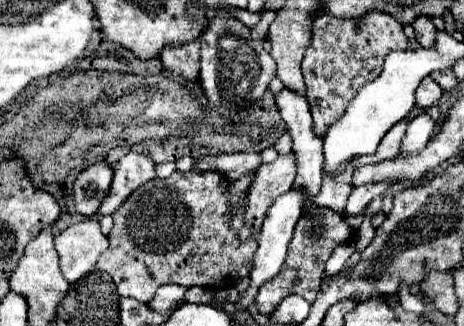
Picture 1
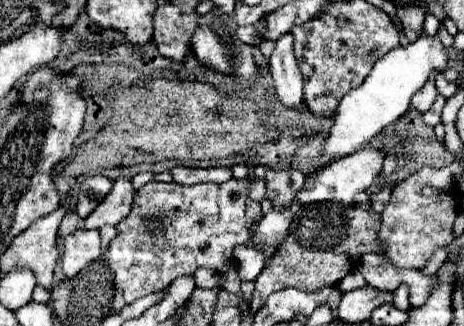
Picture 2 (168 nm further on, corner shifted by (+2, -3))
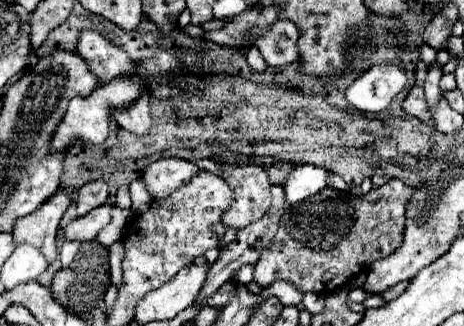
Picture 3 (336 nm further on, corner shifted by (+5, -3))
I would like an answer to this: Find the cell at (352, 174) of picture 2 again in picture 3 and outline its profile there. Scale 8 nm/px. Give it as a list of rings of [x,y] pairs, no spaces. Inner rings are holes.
[[[295,165],[283,183],[287,201],[297,203],[297,201],[303,201],[305,197],[311,197],[313,193],[319,193],[323,187],[327,187],[325,175],[327,171],[321,167]]]

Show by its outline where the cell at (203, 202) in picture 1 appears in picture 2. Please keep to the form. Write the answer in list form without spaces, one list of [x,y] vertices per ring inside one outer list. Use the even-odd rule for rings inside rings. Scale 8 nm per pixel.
[[[230,179],[228,183],[200,183],[188,187],[176,181],[152,181],[140,187],[130,215],[116,225],[118,235],[104,251],[104,261],[114,271],[114,285],[118,291],[122,291],[126,303],[134,303],[144,295],[162,291],[174,279],[194,275],[200,267],[222,271],[222,267],[234,259],[234,247],[252,239],[250,227],[262,217],[260,205],[248,195],[250,187],[250,179]]]

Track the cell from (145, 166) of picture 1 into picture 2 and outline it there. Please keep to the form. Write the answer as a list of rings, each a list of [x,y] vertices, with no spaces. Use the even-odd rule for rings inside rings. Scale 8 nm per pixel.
[[[118,177],[114,181],[112,191],[104,197],[104,201],[94,209],[94,213],[86,219],[84,229],[100,229],[104,225],[118,225],[132,207],[134,199],[134,183],[128,177]]]

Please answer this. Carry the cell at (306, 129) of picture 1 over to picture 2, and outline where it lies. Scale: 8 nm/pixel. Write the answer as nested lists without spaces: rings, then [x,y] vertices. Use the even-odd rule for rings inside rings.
[[[286,33],[276,41],[276,49],[269,58],[269,68],[278,100],[285,107],[298,109],[302,113],[306,109],[304,81],[298,69],[292,43],[294,43],[292,33]]]

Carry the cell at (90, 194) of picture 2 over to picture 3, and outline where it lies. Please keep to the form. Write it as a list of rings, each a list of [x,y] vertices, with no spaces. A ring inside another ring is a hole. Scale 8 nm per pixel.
[[[103,179],[99,181],[91,181],[85,183],[79,189],[79,197],[77,197],[77,215],[87,215],[89,211],[93,211],[95,207],[101,207],[107,203],[109,197],[109,187]]]

